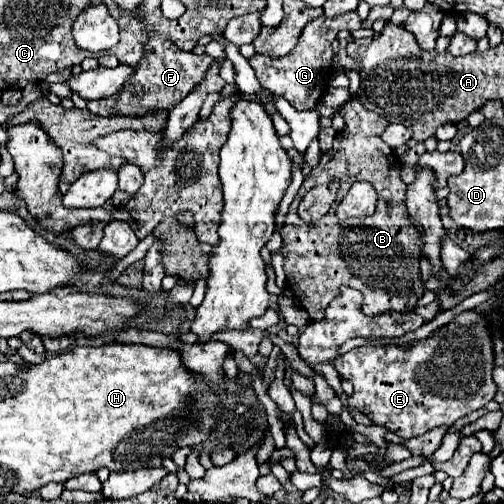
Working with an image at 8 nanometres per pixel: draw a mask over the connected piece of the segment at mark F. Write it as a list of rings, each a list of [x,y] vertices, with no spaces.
[[[161,37],[149,39],[149,49],[145,51],[145,57],[135,67],[133,79],[125,85],[125,89],[113,97],[107,99],[93,99],[87,103],[87,109],[95,115],[145,115],[153,111],[169,111],[173,109],[181,99],[189,95],[189,91],[203,79],[205,71],[209,69],[213,57],[209,55],[195,55],[181,51],[175,43]]]

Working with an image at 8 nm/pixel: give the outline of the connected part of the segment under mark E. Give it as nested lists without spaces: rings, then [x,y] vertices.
[[[465,311],[451,323],[437,329],[437,333],[425,341],[415,343],[411,349],[397,349],[389,345],[365,345],[357,347],[335,359],[335,369],[341,379],[349,379],[355,387],[349,397],[349,411],[359,409],[373,419],[373,423],[387,427],[403,439],[411,439],[431,431],[433,427],[453,425],[459,417],[465,417],[485,407],[497,385],[491,379],[493,371],[493,343],[487,331],[487,321],[475,311]]]

